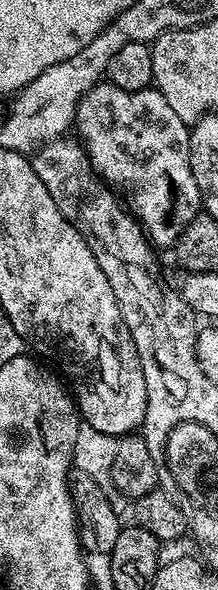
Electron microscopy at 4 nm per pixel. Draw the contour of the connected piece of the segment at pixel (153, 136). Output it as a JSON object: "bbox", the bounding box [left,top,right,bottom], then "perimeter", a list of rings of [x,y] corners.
{"bbox":[74,80,202,246],"perimeter":[[[101,80],[78,103],[74,129],[80,132],[79,140],[86,143],[88,162],[92,168],[109,186],[119,190],[132,216],[148,234],[149,241],[157,246],[175,246],[182,231],[201,212],[202,206],[198,183],[194,183],[194,171],[190,171],[188,162],[189,126],[178,119],[178,114],[170,108],[170,103],[166,103],[159,89],[149,87],[142,91],[122,91],[122,87],[111,81]]]}

